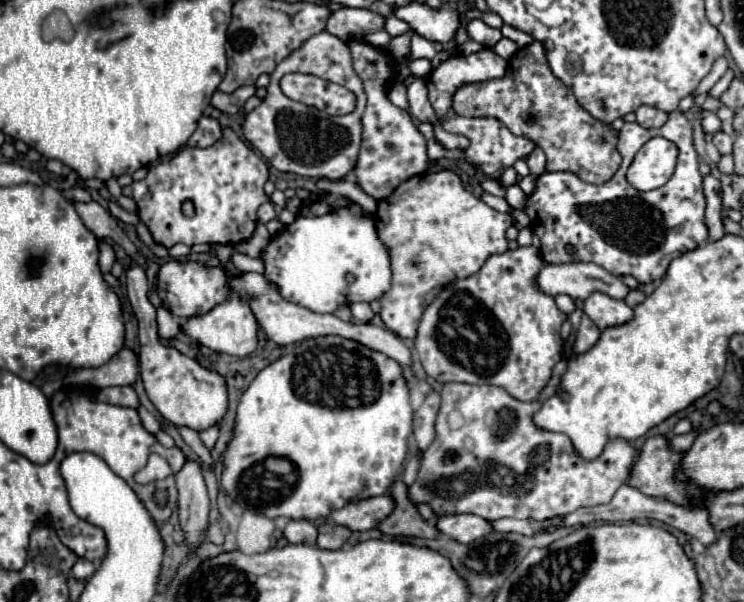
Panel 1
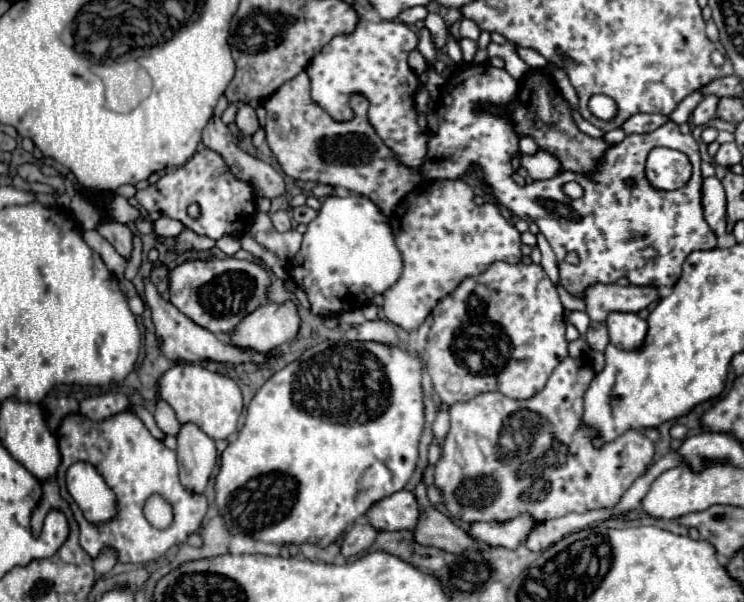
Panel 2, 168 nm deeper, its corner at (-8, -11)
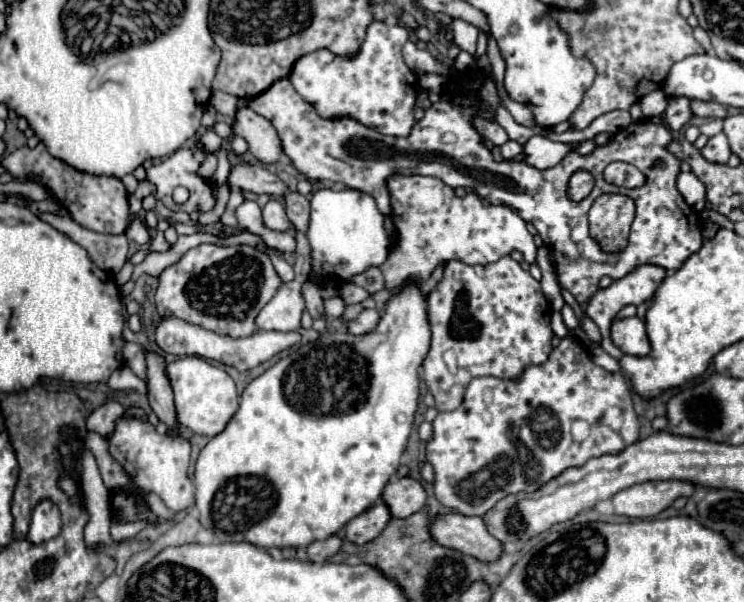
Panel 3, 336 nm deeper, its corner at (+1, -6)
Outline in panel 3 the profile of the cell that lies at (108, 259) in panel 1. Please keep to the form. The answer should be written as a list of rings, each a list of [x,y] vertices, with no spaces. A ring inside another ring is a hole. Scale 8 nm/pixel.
[[[40,213],[40,219],[50,223],[54,229],[62,231],[70,239],[74,239],[78,245],[82,245],[88,251],[90,259],[110,275],[118,273],[128,259],[126,235],[102,235],[96,231],[90,231],[78,225],[76,221],[72,221],[70,215],[60,217],[56,213]]]

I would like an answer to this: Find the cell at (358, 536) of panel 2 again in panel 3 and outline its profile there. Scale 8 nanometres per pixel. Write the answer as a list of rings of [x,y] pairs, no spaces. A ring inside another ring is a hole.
[[[374,503],[368,511],[354,517],[350,521],[350,527],[346,525],[346,541],[364,545],[370,539],[376,539],[388,521],[390,521],[388,507],[384,503]]]

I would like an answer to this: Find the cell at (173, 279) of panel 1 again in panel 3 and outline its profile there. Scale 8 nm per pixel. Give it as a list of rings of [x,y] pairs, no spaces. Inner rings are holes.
[[[202,243],[184,253],[178,263],[162,271],[158,281],[156,307],[162,317],[168,313],[230,337],[252,335],[256,331],[254,319],[258,311],[282,285],[270,259],[250,245],[216,247],[210,243]]]

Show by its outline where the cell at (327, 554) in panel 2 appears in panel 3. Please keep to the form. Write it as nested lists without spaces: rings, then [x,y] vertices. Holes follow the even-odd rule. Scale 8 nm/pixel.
[[[332,535],[324,541],[314,541],[308,545],[308,559],[312,563],[324,563],[328,557],[332,557],[342,545],[342,539],[338,535]]]

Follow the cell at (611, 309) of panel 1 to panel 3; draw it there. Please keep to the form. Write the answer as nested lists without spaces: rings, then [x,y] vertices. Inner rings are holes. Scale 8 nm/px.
[[[626,317],[626,319],[614,319],[610,327],[610,337],[614,345],[624,355],[648,355],[650,343],[644,329],[644,321],[640,317]]]

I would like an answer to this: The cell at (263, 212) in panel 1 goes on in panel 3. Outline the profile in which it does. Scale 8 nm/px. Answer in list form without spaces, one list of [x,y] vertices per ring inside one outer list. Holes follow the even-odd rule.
[[[270,199],[268,205],[262,209],[262,219],[264,219],[264,225],[274,231],[286,231],[290,227],[284,205],[280,205],[276,199]]]

